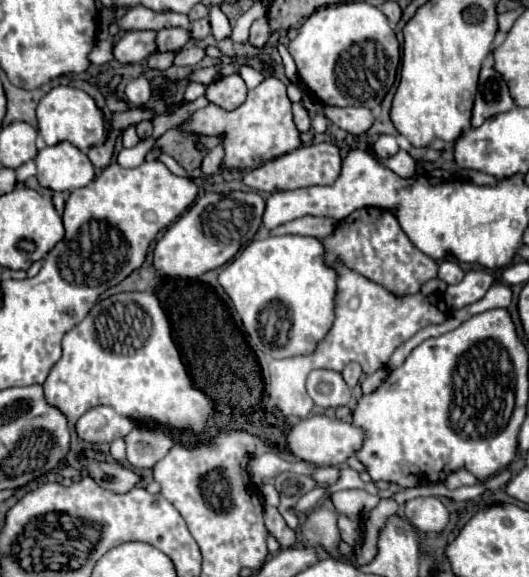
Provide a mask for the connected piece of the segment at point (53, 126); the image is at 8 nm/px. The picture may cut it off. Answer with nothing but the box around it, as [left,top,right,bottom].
[37,85,107,151]

